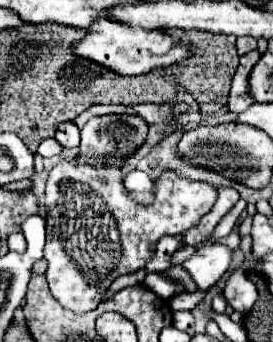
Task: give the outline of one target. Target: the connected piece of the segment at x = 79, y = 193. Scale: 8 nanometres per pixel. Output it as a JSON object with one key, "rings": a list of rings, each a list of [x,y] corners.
{"rings":[[[77,159],[61,161],[53,167],[47,191],[45,191],[45,205],[47,205],[47,243],[45,243],[45,259],[49,261],[47,267],[47,281],[53,297],[73,313],[89,313],[93,311],[105,297],[109,285],[127,273],[135,273],[145,267],[145,263],[153,255],[153,245],[163,235],[179,235],[195,227],[205,213],[209,213],[217,199],[217,189],[207,183],[187,181],[185,177],[175,177],[175,173],[163,173],[163,177],[155,183],[155,203],[149,207],[135,205],[131,195],[127,193],[123,179],[121,179],[123,161],[115,161],[109,165],[103,163],[79,163]]]}

